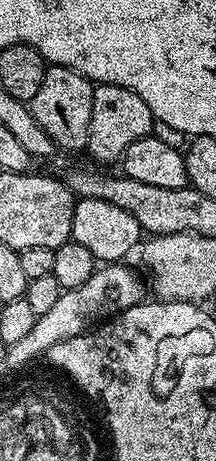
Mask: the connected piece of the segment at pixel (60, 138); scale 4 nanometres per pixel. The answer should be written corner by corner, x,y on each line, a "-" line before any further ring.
59,64
47,67
44,83
36,90
36,98
28,103
30,113
36,118
40,130
52,138
59,149
67,148
70,152
82,152
88,142
88,130
92,122
92,98
95,85
80,75
76,70
65,68

